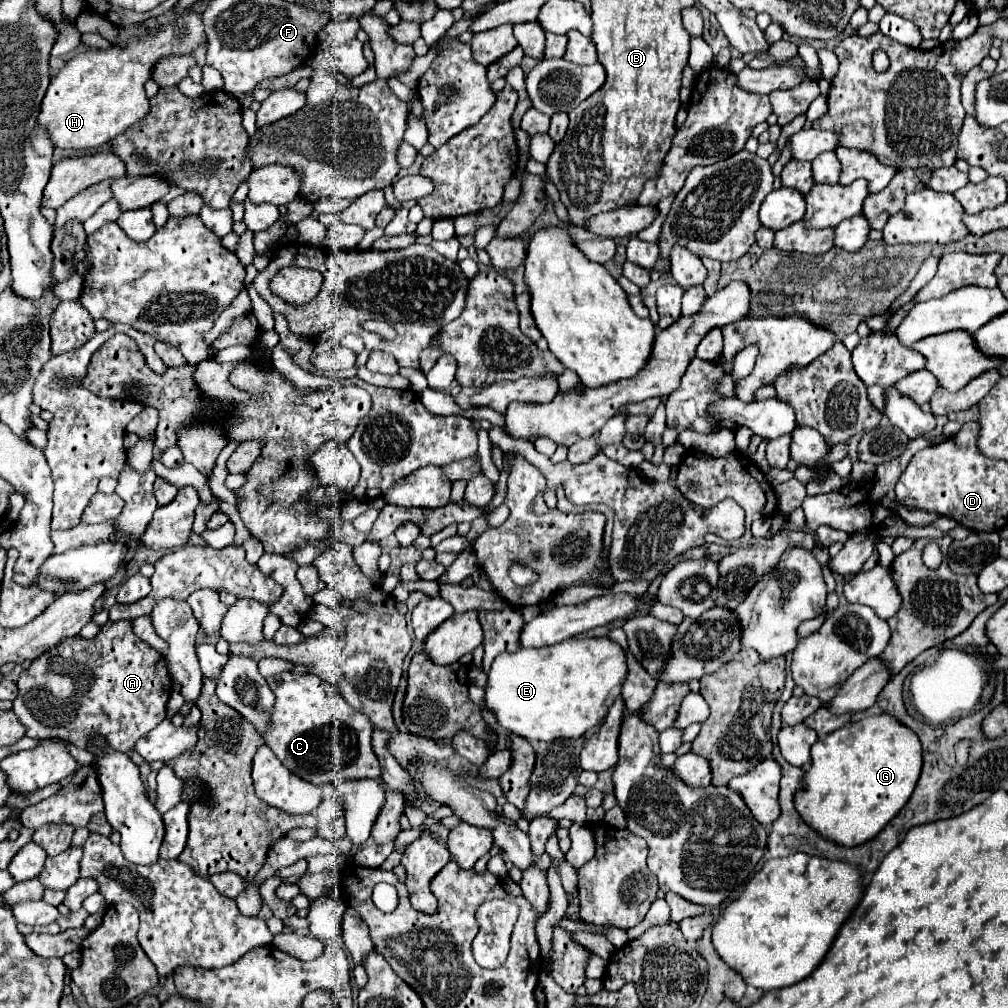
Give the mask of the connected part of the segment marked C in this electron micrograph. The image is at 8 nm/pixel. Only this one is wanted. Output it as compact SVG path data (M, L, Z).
M293 672L269 676L267 684L275 694L275 708L265 744L293 774L319 786L349 778L381 776L381 766L371 746L373 726L361 712L343 700L333 684L317 676L299 676Z

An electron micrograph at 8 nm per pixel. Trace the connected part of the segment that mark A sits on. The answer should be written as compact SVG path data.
M109 620L95 638L65 638L61 644L57 644L57 648L41 654L27 670L21 672L17 686L19 696L13 702L13 712L25 726L29 738L63 738L77 748L87 750L91 736L103 736L109 748L129 752L133 750L133 744L145 736L145 732L153 730L161 720L165 720L165 708L173 682L165 658L133 632L131 620Z

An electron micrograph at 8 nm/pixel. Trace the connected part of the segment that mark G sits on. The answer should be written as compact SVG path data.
M893 714L867 716L827 734L811 746L811 770L805 772L795 808L821 836L855 846L877 836L907 804L921 774L921 740Z

